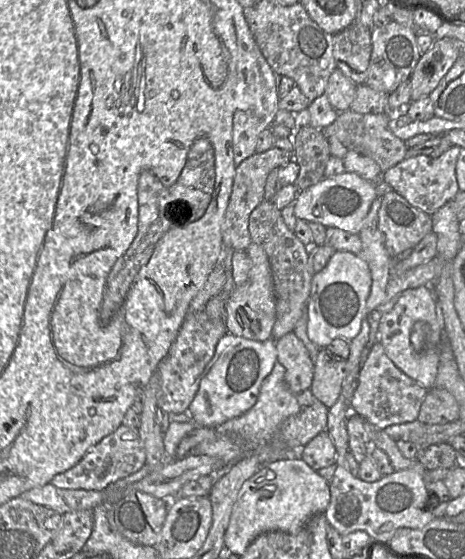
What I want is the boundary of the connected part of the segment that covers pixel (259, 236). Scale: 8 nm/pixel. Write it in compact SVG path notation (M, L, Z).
M263 200L251 212L248 227L251 241L260 245L269 259L276 301L276 319L272 337L277 340L293 332L306 309L312 278L315 274L310 263L309 247L304 245L294 231L286 226L281 210L271 200Z

